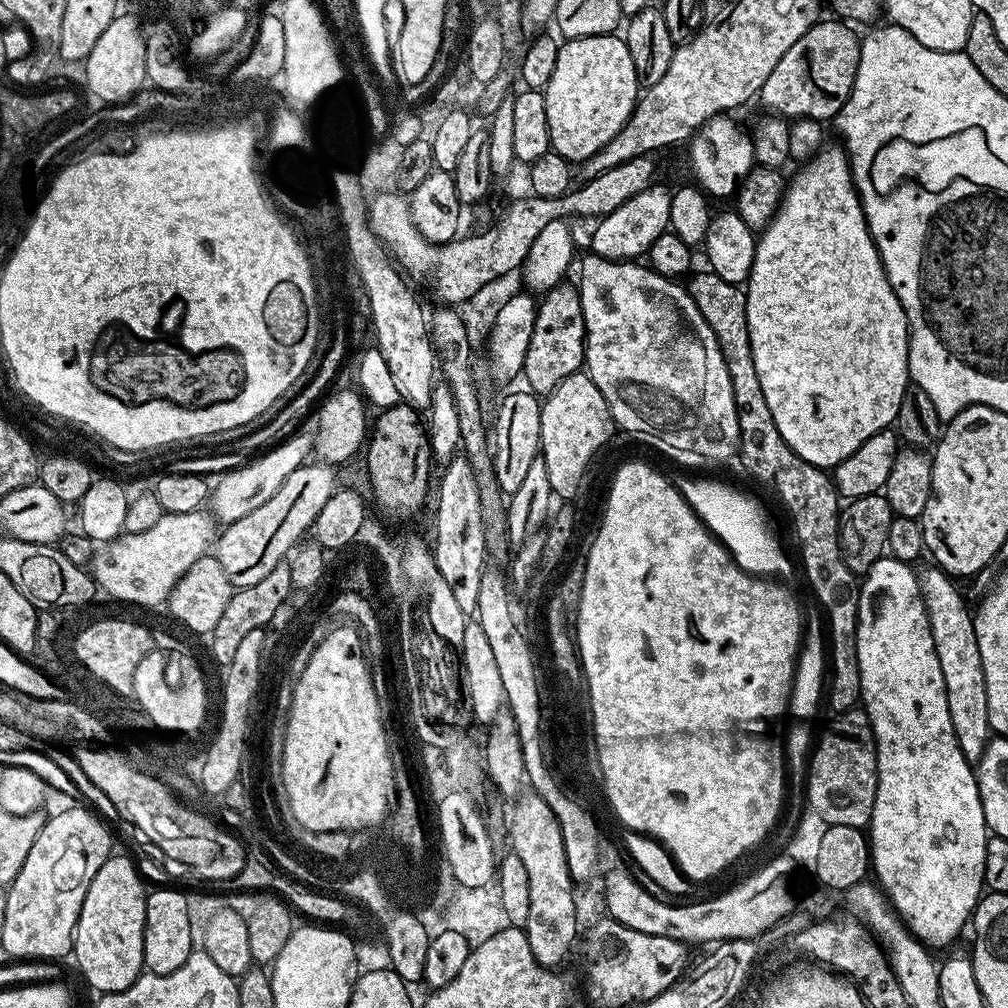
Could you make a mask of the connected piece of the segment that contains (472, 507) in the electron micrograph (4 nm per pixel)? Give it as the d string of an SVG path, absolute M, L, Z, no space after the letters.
M453 458L448 461L443 469L444 477L440 480L440 497L436 500L436 544L434 540L434 551L436 553L436 565L446 578L458 606L466 614L475 613L478 606L478 594L482 591L482 574L486 567L484 555L489 555L486 538L484 537L484 526L482 508L479 505L479 490L472 473L470 462L465 458Z

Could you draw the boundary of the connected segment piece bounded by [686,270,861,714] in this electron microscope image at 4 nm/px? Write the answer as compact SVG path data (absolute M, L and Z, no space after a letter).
M711 270L697 271L695 275L687 281L686 287L688 293L694 298L694 302L698 306L698 310L702 310L702 314L706 318L706 322L710 322L710 330L714 330L714 334L720 343L720 349L724 352L726 358L726 366L730 370L730 378L734 386L734 402L738 410L738 426L740 427L740 446L738 449L739 455L744 455L744 464L761 480L764 484L772 484L774 491L780 495L780 500L784 503L786 511L792 515L792 528L796 531L796 540L800 543L800 556L804 559L804 572L808 575L808 584L812 587L814 595L820 599L820 604L824 607L824 612L828 615L828 632L832 635L832 642L830 638L830 683L826 688L826 704L833 708L833 713L839 714L841 712L851 712L861 703L860 699L860 671L858 670L858 662L856 661L856 627L858 626L858 602L860 601L860 586L861 581L858 579L857 573L852 572L846 566L844 561L844 552L840 549L840 514L842 511L842 500L838 495L833 477L829 475L823 468L816 468L810 462L806 462L798 455L797 452L791 448L782 438L782 434L778 434L778 426L774 426L774 414L770 414L770 406L766 406L766 394L762 394L762 382L758 382L758 370L754 370L754 354L750 350L750 334L748 333L748 323L746 322L746 292L743 287L731 284L730 282L722 282L722 278L718 278L718 274L714 274Z

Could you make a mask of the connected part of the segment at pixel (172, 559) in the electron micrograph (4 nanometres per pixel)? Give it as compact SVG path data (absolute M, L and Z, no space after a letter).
M207 511L165 512L157 524L150 526L150 530L141 530L138 534L124 532L97 547L90 565L91 579L101 593L105 592L124 604L141 604L144 608L156 608L160 604L161 607L182 574L186 574L194 562L209 555L217 536L217 525Z

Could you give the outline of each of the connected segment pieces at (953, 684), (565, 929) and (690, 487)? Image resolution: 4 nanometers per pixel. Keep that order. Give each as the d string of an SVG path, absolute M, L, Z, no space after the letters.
M931 567L919 573L920 593L924 599L930 630L934 638L934 650L942 666L942 678L946 682L946 702L950 710L950 722L954 722L954 734L958 738L958 746L962 746L962 754L966 754L968 760L978 762L986 750L992 727L988 721L988 707L986 706L986 674L982 674L982 654L978 654L978 634L974 634L972 621L974 612L971 607L968 609L963 594L956 589L957 581L943 568Z
M528 790L515 797L512 808L512 825L508 836L512 839L511 851L522 858L526 874L530 877L530 918L523 926L530 942L530 954L543 968L555 969L568 956L576 940L576 892L562 840L562 826L554 818L554 810L536 791Z
M706 478L677 479L676 485L684 500L691 505L709 531L732 553L733 560L740 568L764 578L784 578L780 576L788 576L793 572L792 562L774 534L763 508L750 495L724 482Z

